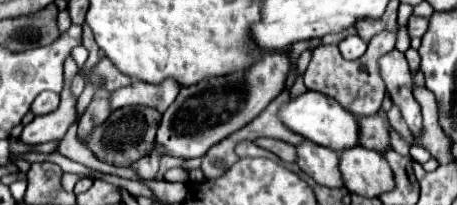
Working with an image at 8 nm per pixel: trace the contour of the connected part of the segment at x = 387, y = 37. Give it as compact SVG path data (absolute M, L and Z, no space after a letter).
M381 32L370 40L365 56L361 56L359 60L353 60L353 62L345 60L339 54L337 44L323 44L323 46L315 48L311 52L309 68L303 76L307 90L317 90L317 92L323 92L325 96L335 98L345 110L349 110L355 116L375 114L383 102L383 96L385 96L385 84L377 70L377 58L394 49L395 40L397 40L397 36L393 32Z

